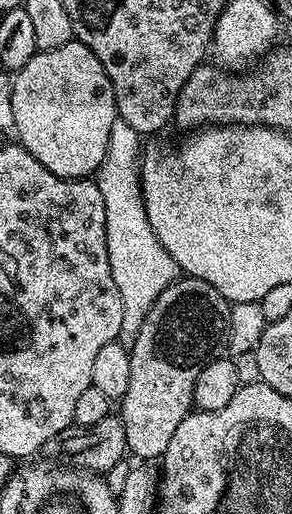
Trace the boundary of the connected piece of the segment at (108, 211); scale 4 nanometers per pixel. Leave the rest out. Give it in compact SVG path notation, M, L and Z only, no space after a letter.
M116 121L107 139L107 155L95 174L99 195L103 195L111 275L123 299L123 327L119 340L126 347L132 346L139 335L147 311L151 311L155 299L159 299L162 291L179 276L175 259L167 255L163 243L159 243L155 231L151 231L149 216L145 214L145 203L141 197L141 141L142 134L133 127L127 127L127 123Z

